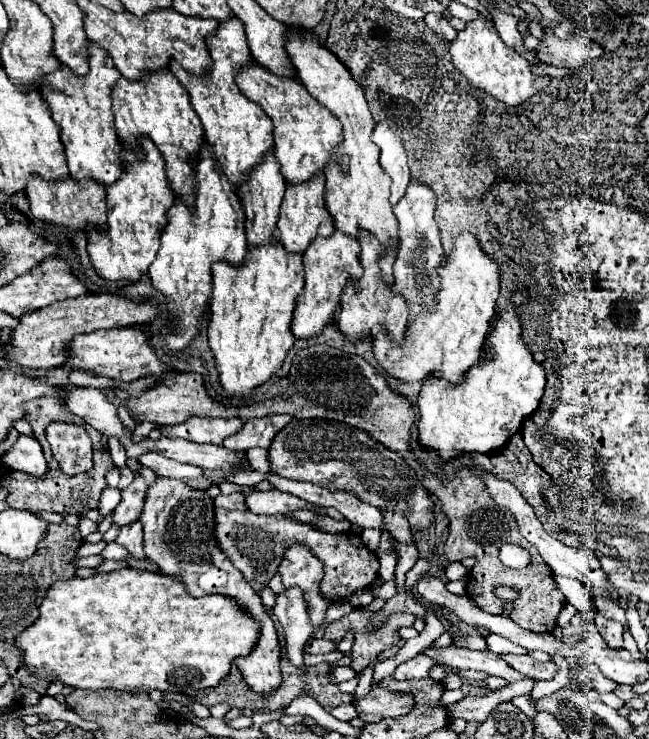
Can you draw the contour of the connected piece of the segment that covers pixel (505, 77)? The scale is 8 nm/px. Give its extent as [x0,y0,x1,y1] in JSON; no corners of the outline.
[449,13,549,105]

